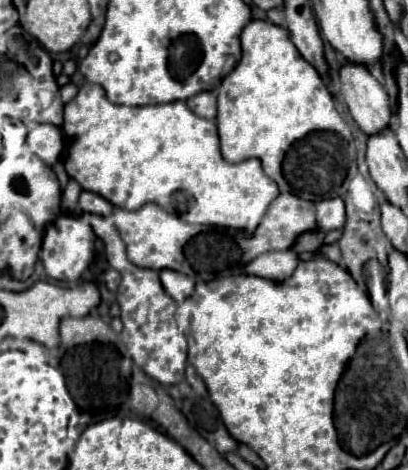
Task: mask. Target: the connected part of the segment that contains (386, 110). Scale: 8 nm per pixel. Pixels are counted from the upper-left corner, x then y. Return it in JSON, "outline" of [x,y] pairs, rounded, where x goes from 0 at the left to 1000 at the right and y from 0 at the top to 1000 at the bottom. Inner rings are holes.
{"outline":[[[843,136],[833,145],[833,187],[853,238],[902,289],[951,268],[961,247],[951,200],[892,136]]]}

